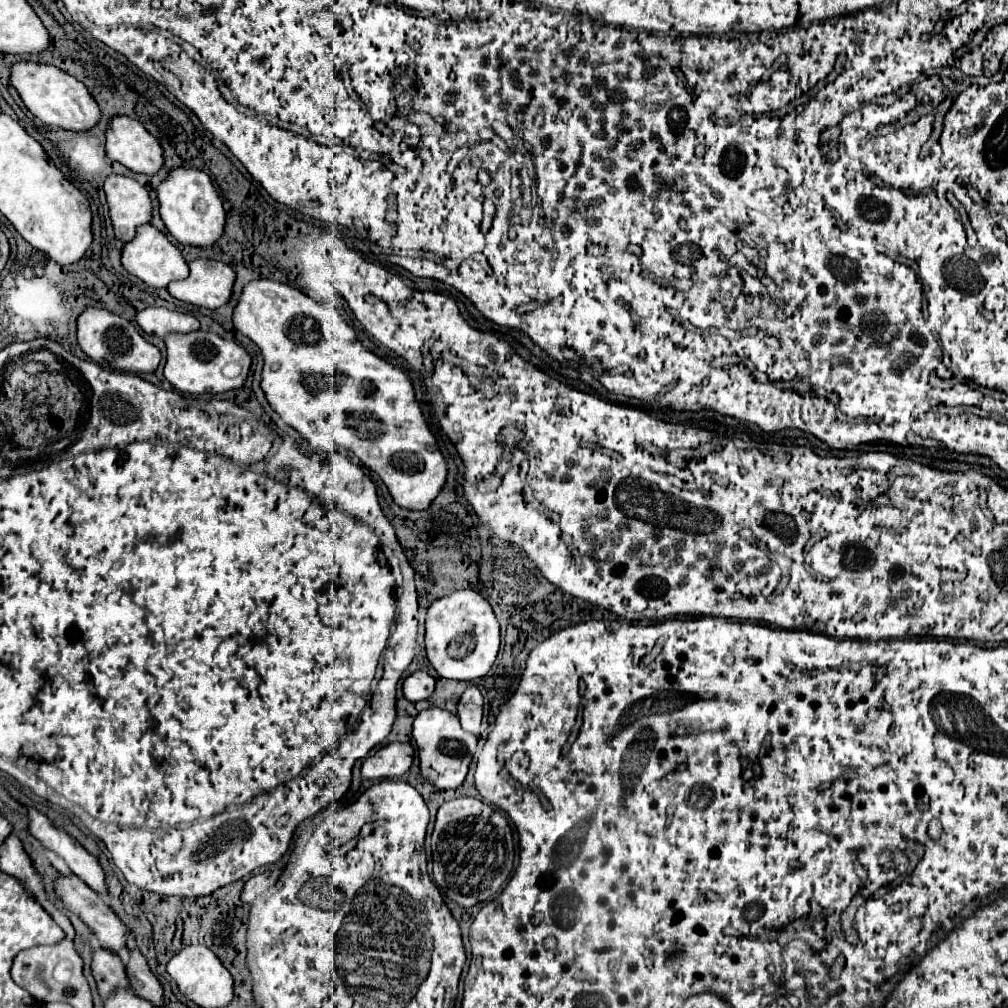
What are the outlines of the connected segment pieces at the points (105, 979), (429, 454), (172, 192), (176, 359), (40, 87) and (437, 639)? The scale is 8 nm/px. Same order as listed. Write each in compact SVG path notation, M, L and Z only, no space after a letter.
M105 949L93 951L91 971L93 971L93 977L97 981L99 995L103 999L107 999L109 993L115 993L115 989L121 989L123 985L129 987L125 965L123 965L121 957L111 953L111 951L105 951Z
M269 279L247 283L235 307L233 323L237 331L259 345L265 359L261 389L287 425L297 429L321 451L333 453L335 445L353 451L367 469L379 473L399 507L413 511L429 509L447 481L447 463L427 419L421 413L413 383L399 367L367 351L359 343L355 331L333 307L313 301L309 295L285 283Z
M179 167L169 175L167 183L161 183L157 187L157 195L161 203L161 209L159 209L161 219L167 225L169 233L181 245L203 247L203 249L217 245L225 229L225 209L207 173L197 171L197 169Z
M195 331L195 333L171 333L165 337L167 345L167 363L165 379L183 393L205 395L205 393L225 393L245 385L251 369L249 353L239 347L235 341L227 341L215 333Z
M33 61L15 63L11 67L11 83L17 87L27 109L45 125L81 133L93 129L101 121L101 109L93 95L87 91L87 87L53 65L39 65Z
M473 589L433 601L425 617L425 651L429 663L445 679L473 681L485 677L499 651L499 621L489 601Z

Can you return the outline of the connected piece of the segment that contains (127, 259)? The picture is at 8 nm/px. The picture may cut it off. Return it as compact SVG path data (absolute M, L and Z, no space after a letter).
M143 225L137 231L137 237L129 243L125 243L123 247L123 267L139 277L145 285L149 287L157 287L157 289L165 289L171 281L179 281L179 279L187 279L189 277L189 267L181 255L181 251L161 233L157 231L153 225Z

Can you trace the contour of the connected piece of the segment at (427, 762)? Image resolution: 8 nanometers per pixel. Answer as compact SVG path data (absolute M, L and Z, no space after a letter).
M423 709L413 723L413 739L419 747L421 775L437 789L457 789L469 771L469 765L477 751L477 737L467 733L459 725L459 717L445 709Z

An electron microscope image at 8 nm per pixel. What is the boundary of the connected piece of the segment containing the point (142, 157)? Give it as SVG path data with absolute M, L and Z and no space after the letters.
M115 117L107 127L107 157L133 173L157 175L165 163L163 147L139 121Z

